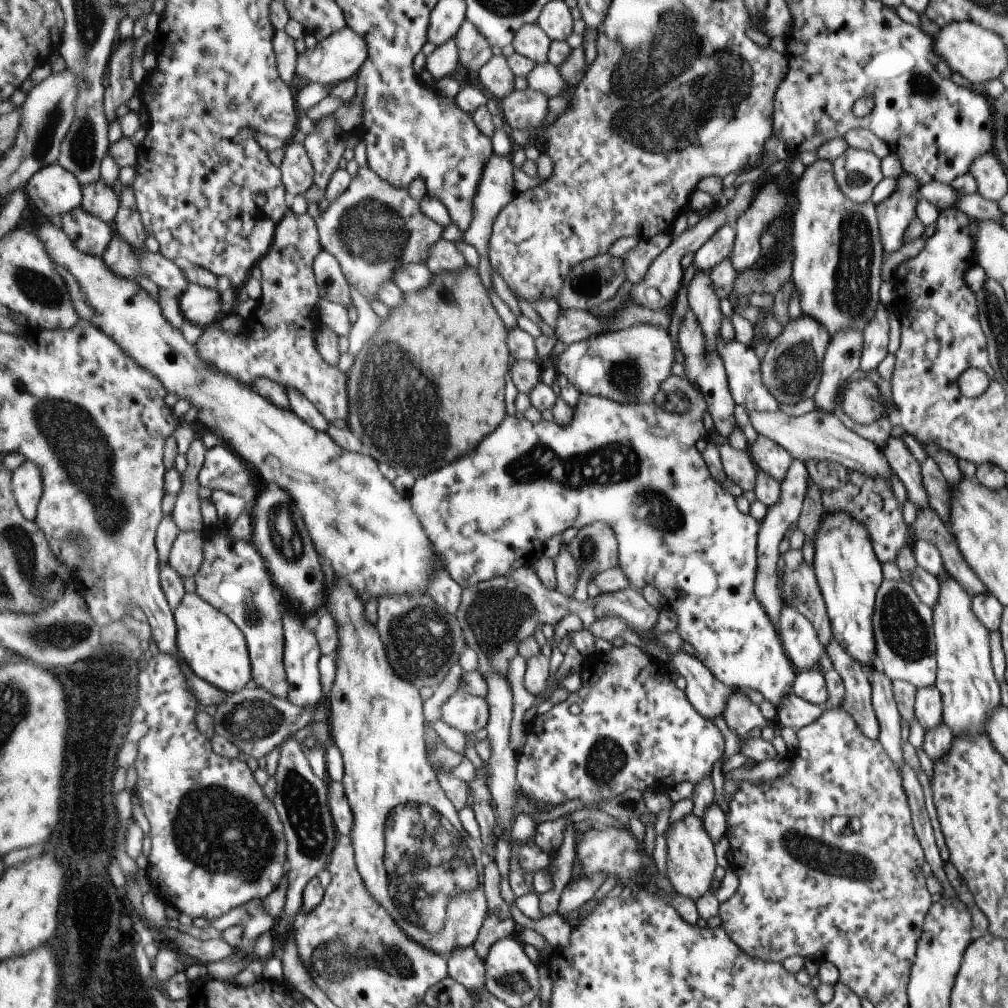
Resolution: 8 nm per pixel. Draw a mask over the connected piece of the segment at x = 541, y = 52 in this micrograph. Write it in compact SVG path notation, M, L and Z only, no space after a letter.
M537 22L523 25L515 35L512 45L515 51L532 58L538 65L549 61L551 43L551 38Z

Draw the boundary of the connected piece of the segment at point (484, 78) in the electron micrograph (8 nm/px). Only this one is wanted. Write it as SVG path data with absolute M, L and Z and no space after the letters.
M493 55L493 58L478 70L480 82L499 100L514 91L515 76L508 58L503 55Z

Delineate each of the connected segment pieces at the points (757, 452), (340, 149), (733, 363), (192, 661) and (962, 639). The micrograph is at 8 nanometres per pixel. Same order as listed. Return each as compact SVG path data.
M757 435L753 443L748 444L747 453L756 468L766 472L777 482L783 478L792 456L770 438Z
M335 116L320 118L315 124L315 130L304 140L314 166L314 183L303 196L307 202L317 203L326 198L329 181L339 168L349 136L337 124Z
M719 333L716 334L716 353L722 360L726 374L726 383L734 404L743 406L747 411L772 413L778 409L778 402L763 386L760 375L760 362L755 357L751 346L745 346L735 339L725 342Z
M197 592L187 593L181 604L174 610L176 626L178 627L178 649L185 662L202 679L215 683L220 689L236 693L252 680L252 666L250 650L246 635L218 607L213 606Z
M945 572L938 580L938 593L932 606L932 628L936 650L936 677L934 687L940 694L942 721L949 727L952 736L963 733L985 733L984 716L1000 704L1000 688L993 677L989 662L988 630L973 614L972 597L963 587Z

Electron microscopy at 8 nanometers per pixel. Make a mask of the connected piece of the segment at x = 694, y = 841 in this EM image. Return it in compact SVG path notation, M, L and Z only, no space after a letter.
M688 813L669 825L662 834L666 844L666 877L675 893L690 898L695 902L703 894L710 892L715 855L713 844L702 820L693 813Z

